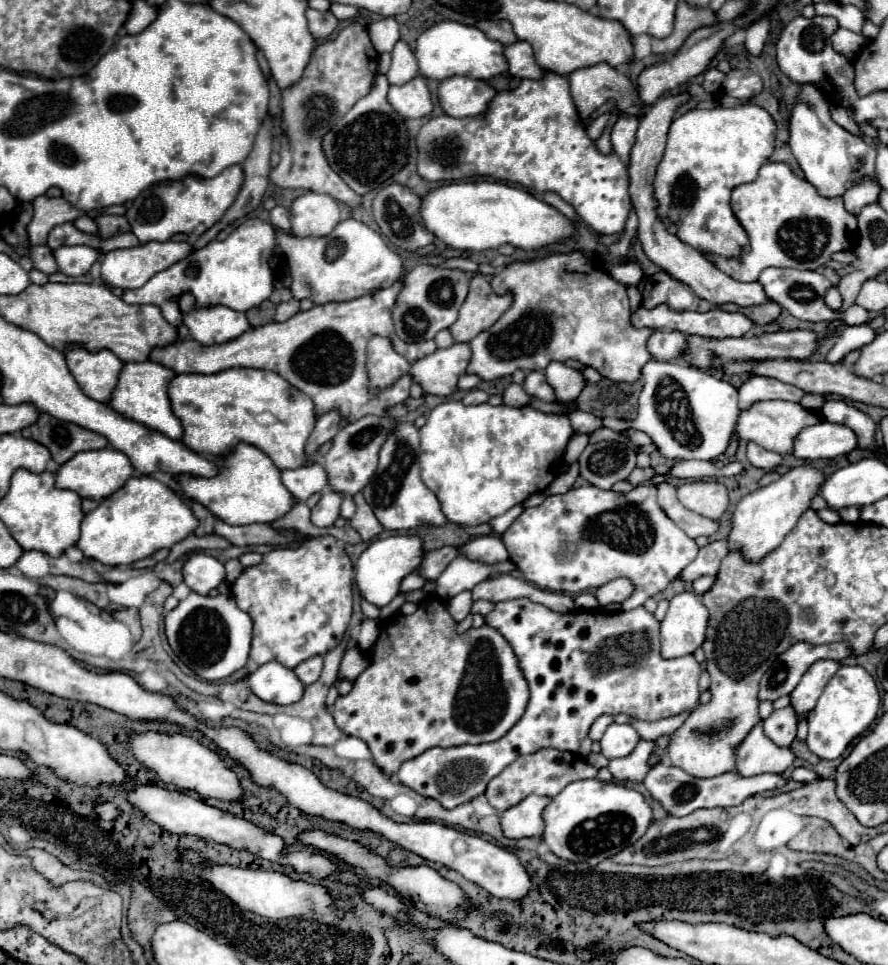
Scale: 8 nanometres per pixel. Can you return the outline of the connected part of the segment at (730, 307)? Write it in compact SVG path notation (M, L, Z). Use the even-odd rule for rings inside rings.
M767 301L767 303L759 305L759 307L735 307L733 303L725 303L721 309L723 311L739 311L743 315L747 315L753 323L759 323L759 325L775 321L779 317L779 313L781 313L779 303L775 303L775 301Z

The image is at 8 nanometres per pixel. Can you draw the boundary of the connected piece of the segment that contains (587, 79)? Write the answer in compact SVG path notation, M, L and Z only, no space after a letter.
M597 63L591 67L575 69L573 73L569 73L567 81L569 81L571 91L575 89L575 107L583 119L587 119L587 109L597 109L607 99L615 99L617 109L623 113L631 113L635 117L643 117L643 113L645 113L645 107L639 99L639 91L637 91L635 83L631 83L631 79L627 75L621 75L615 67L611 67L607 63Z

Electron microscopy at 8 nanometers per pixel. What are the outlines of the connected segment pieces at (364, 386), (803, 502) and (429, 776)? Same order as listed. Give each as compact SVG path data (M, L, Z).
M401 281L393 283L387 289L379 289L373 295L359 297L355 301L315 305L309 311L299 311L297 315L293 315L283 323L273 321L261 327L253 327L245 331L241 337L221 345L207 347L193 339L181 339L165 347L155 347L149 359L177 373L199 373L199 375L213 375L229 367L267 369L275 371L277 375L287 379L293 387L307 393L315 403L317 415L323 415L331 409L339 409L341 415L349 421L357 421L369 413L385 415L389 403L393 407L409 397L409 387L413 379L409 375L399 377L393 385L379 389L379 393L373 393L369 387L369 377L365 367L369 339L375 335L389 337L395 351L403 355L409 363L423 359L437 349L435 341L405 343L395 335L391 309L395 305L399 291L401 291Z
M805 463L805 465L793 467L785 475L781 475L777 481L745 495L733 513L733 527L729 533L729 549L743 551L747 561L763 559L797 525L803 511L807 511L811 507L811 499L819 493L823 479L825 479L825 473L821 469L813 467L811 463Z
M529 599L501 601L485 617L485 623L497 629L513 647L519 661L519 669L529 683L529 703L523 717L505 733L499 741L479 743L479 745L459 745L459 747L431 747L421 755L405 761L397 773L397 779L417 791L423 797L437 799L443 807L453 809L461 803L471 801L481 795L487 783L499 775L509 763L519 755L535 753L543 747L553 747L559 751L577 753L581 741L587 737L589 727L601 715L631 715L643 721L657 721L665 717L679 715L683 711L693 711L699 705L699 673L701 665L693 655L663 659L659 653L659 621L645 609L637 607L633 611L575 611L575 613L555 613L545 605L533 603Z

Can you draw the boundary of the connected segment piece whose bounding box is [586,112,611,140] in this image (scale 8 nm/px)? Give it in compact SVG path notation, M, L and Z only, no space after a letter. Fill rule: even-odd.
M610 112L602 114L601 116L596 118L591 123L591 125L588 125L586 127L587 134L589 135L589 137L591 139L596 140L601 136L601 134L602 134L602 132L603 132L603 130L604 130L604 128L605 128L605 126L607 124L607 122L608 122L608 120L610 118L610 115L611 115Z

